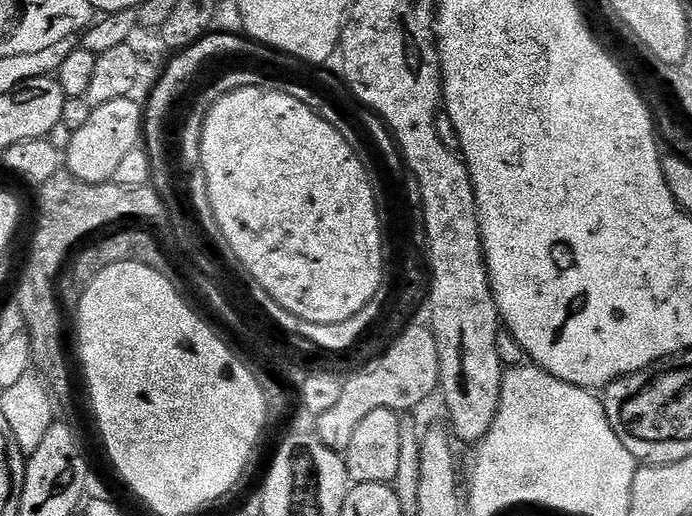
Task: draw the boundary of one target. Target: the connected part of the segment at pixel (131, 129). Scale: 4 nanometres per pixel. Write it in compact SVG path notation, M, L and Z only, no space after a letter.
M123 96L114 102L106 102L93 108L90 119L73 132L70 146L64 152L64 163L68 173L84 184L106 184L115 177L118 166L130 150L138 147L142 140L144 114L135 99Z

